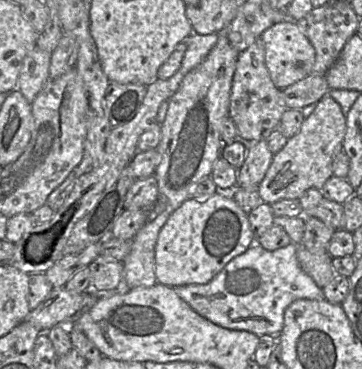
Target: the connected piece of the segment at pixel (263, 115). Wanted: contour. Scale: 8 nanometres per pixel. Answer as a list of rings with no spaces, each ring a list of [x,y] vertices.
[[[258,37],[239,54],[232,80],[229,116],[237,127],[237,140],[258,141],[267,137],[272,130],[278,128],[286,110],[281,90],[272,82],[266,67],[264,44]]]

